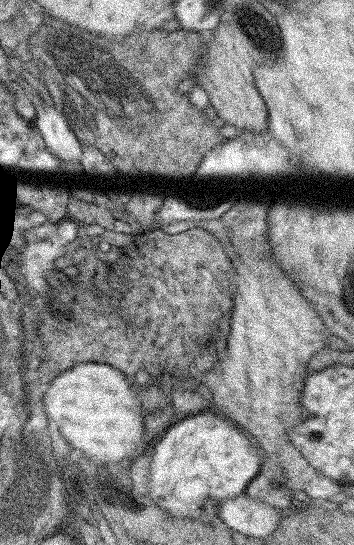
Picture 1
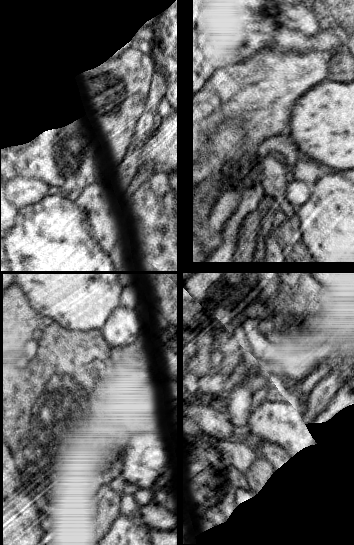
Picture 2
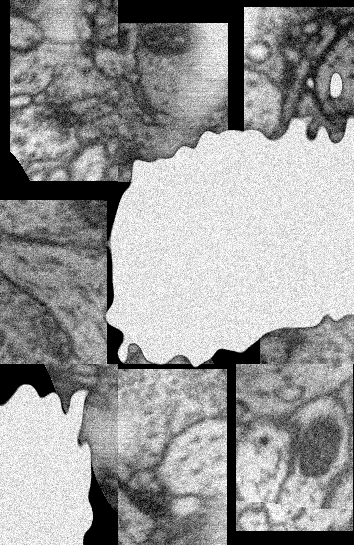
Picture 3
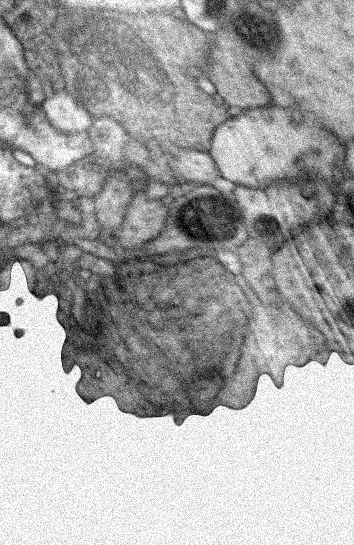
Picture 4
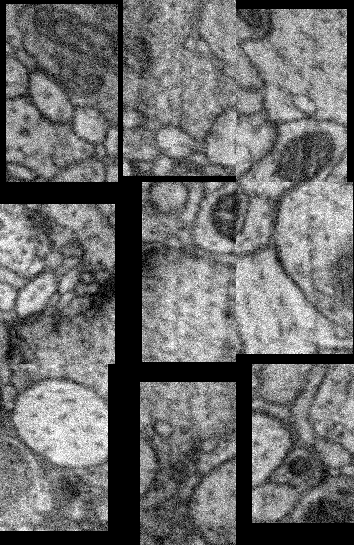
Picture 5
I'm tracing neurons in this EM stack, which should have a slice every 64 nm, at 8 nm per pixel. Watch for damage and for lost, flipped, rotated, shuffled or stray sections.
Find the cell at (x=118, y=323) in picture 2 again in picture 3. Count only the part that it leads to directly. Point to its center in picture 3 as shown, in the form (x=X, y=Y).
(x=255, y=526)

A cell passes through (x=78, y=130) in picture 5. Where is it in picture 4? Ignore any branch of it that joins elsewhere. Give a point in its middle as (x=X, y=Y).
(x=109, y=140)

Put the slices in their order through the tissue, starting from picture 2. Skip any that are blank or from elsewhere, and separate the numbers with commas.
2, 4, 1, 3, 5

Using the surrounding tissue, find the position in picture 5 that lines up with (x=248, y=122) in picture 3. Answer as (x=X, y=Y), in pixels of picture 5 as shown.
(x=82, y=443)

